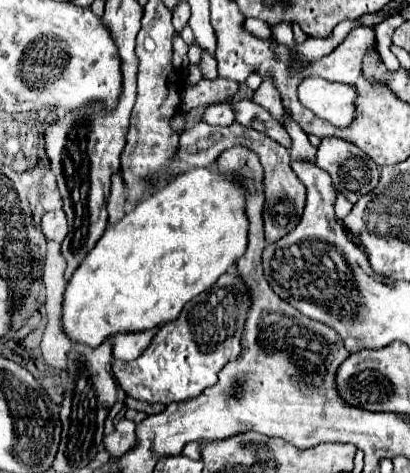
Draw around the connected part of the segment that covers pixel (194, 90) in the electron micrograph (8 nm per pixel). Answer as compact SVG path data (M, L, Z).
M202 78L195 86L188 85L184 89L182 110L192 110L202 104L224 102L232 94L236 94L236 90L238 90L238 84L232 80L224 80L224 78L206 80L206 78Z

